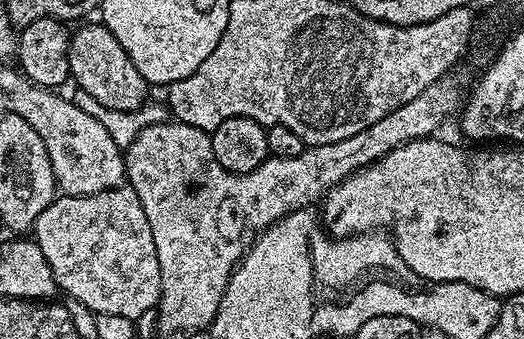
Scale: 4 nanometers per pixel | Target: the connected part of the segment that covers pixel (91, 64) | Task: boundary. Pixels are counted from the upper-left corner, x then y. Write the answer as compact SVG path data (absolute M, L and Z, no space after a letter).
M85 22L71 36L68 45L68 69L71 78L104 111L139 111L145 106L144 99L150 91L150 84L144 80L142 73L130 61L126 49L110 33L103 22Z

